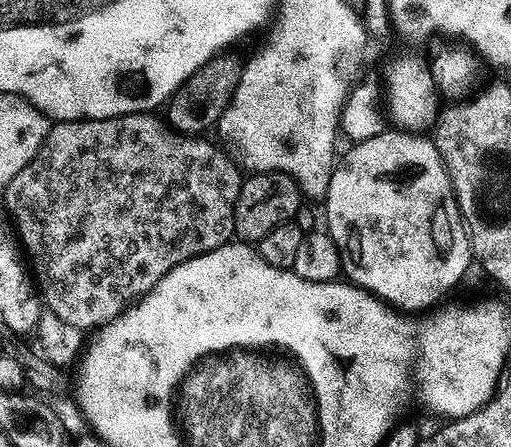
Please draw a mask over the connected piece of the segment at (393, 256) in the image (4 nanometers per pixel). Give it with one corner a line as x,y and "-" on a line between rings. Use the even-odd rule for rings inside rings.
386,128
386,129
383,129
383,131
382,131
382,133
381,133
381,134
378,134
378,135
374,135
374,136
372,136
372,137
371,137
371,138
370,138
370,139
364,139
364,140
362,140
362,141
355,141
355,142
354,142
354,143
353,143
353,145
351,145
351,146
350,146
350,147
352,147
352,148
351,148
351,150
350,150
350,151
348,151
348,152
347,152
347,154
346,154
346,155
344,155
344,156
343,156
343,158
342,158
342,155
341,155
341,158
340,158
340,161
339,161
339,162
338,162
338,163
337,163
337,165
335,165
335,167
334,167
334,171
333,171
333,172
332,172
332,176
331,176
331,177
330,177
330,183
329,183
329,184
328,184
328,192
327,192
327,193
326,193
326,196
325,196
325,199
324,199
324,205
326,205
326,223
324,223
324,226
325,226
325,229
326,229
326,230
327,230
327,231
329,231
329,233
330,233
330,236
331,236
331,237
332,237
332,239
333,239
333,240
334,240
334,241
335,241
335,243
336,243
336,244
337,244
337,246
338,246
338,249
340,249
340,250
341,250
341,273
342,273
342,274
343,274
343,275
345,275
345,277
346,277
346,278
347,278
347,279
349,279
349,281
351,281
351,282
353,282
353,283
354,283
354,285
355,285
355,286
359,286
359,287
361,287
361,289
362,289
362,290
369,290
369,291
370,291
370,293
372,293
372,294
375,294
375,295
377,295
377,297
378,297
378,298
380,298
380,299
382,299
382,300
383,300
383,301
384,301
384,302
386,302
386,303
388,303
388,304
391,304
391,305
392,305
392,306
393,306
393,307
396,307
396,308
399,308
399,309
400,309
400,310
401,310
401,311
404,311
404,312
405,312
405,310
424,310
424,309
426,309
426,308
427,308
427,307
428,307
428,306
430,306
430,305
431,305
431,306
430,306
430,307
433,307
433,306
434,306
434,305
435,305
435,304
438,304
438,303
434,303
434,304
433,304
433,302
438,302
438,301
440,301
440,300
441,300
441,298
442,298
442,294
446,294
446,293
448,293
448,292
449,292
449,290
450,290
450,289
452,289
452,288
453,288
453,286
454,286
454,285
456,285
456,284
457,284
457,282
458,282
458,281
460,281
460,280
461,280
461,278
462,278
462,277
464,277
464,276
465,276
465,274
466,274
466,265
468,265
468,264
469,264
469,265
471,265
471,262
472,262
472,255
471,255
471,253
470,253
470,238
469,238
469,236
468,236
468,234
467,234
467,231
466,231
466,225
465,225
465,223
464,223
464,222
463,222
463,218
462,218
462,213
460,213
460,211
459,211
459,210
458,210
458,201
456,201
456,200
455,200
455,198
454,198
454,185
453,185
453,184
452,184
452,183
451,183
451,182
450,182
450,173
448,173
448,172
447,172
447,171
446,171
446,165
444,165
444,163
442,163
442,157
441,157
441,156
440,156
440,152
439,152
439,151
438,151
438,150
437,150
437,149
436,149
436,147
434,147
434,144
433,144
433,141
431,141
431,139
430,139
430,138
429,138
429,137
426,137
426,136
423,136
423,135
422,135
422,134
421,134
421,133
418,133
418,132
407,132
407,131
405,131
405,130
403,130
403,129
401,129
401,128

